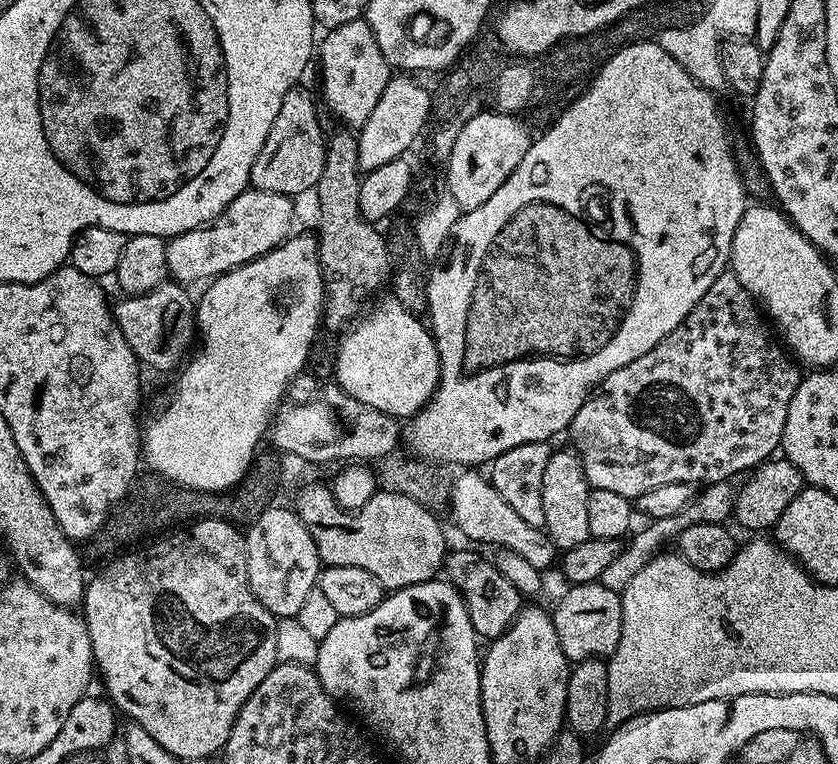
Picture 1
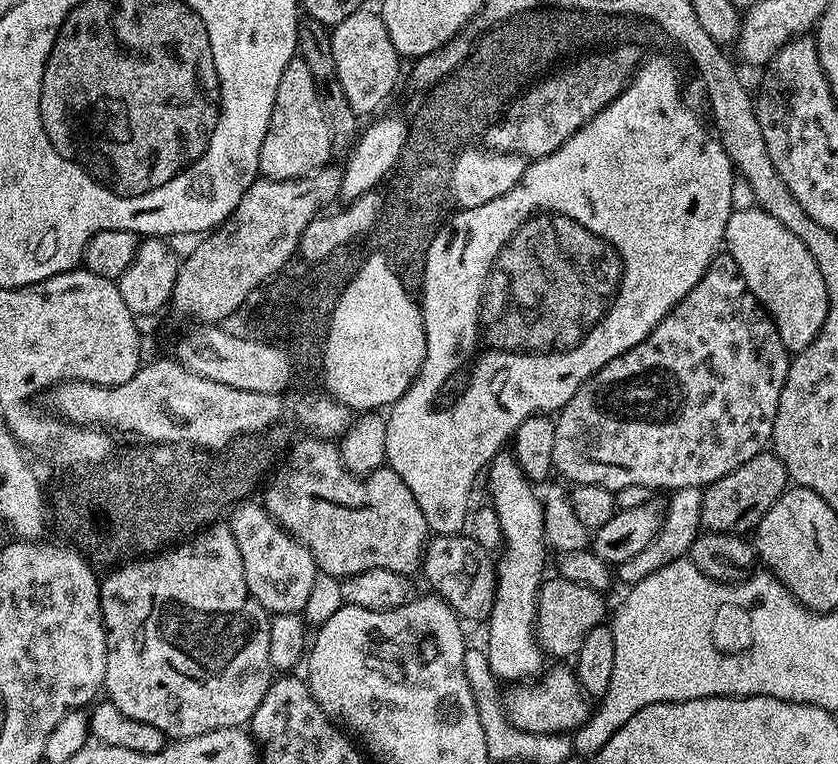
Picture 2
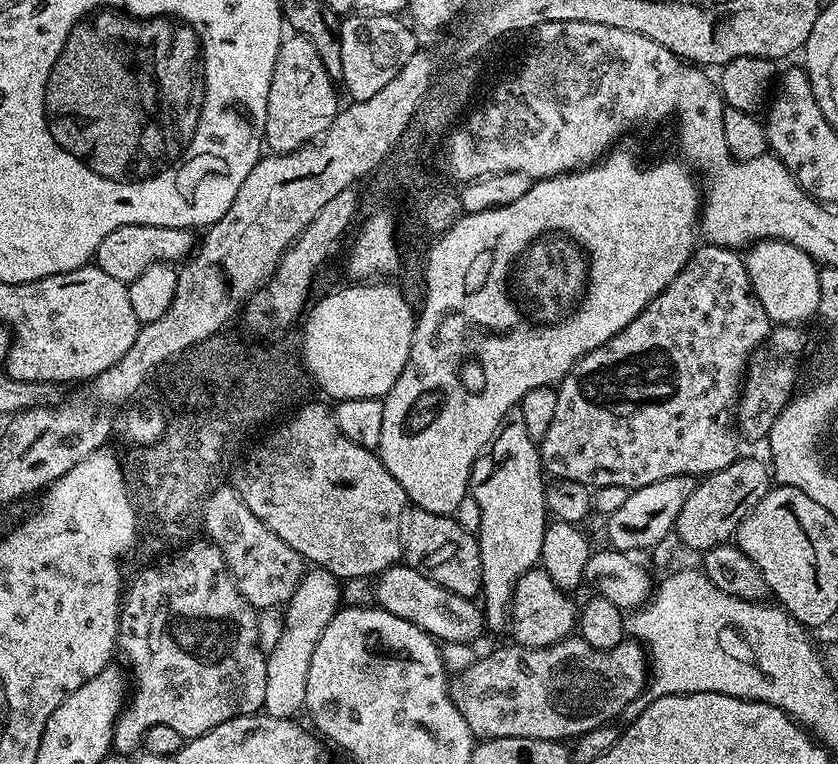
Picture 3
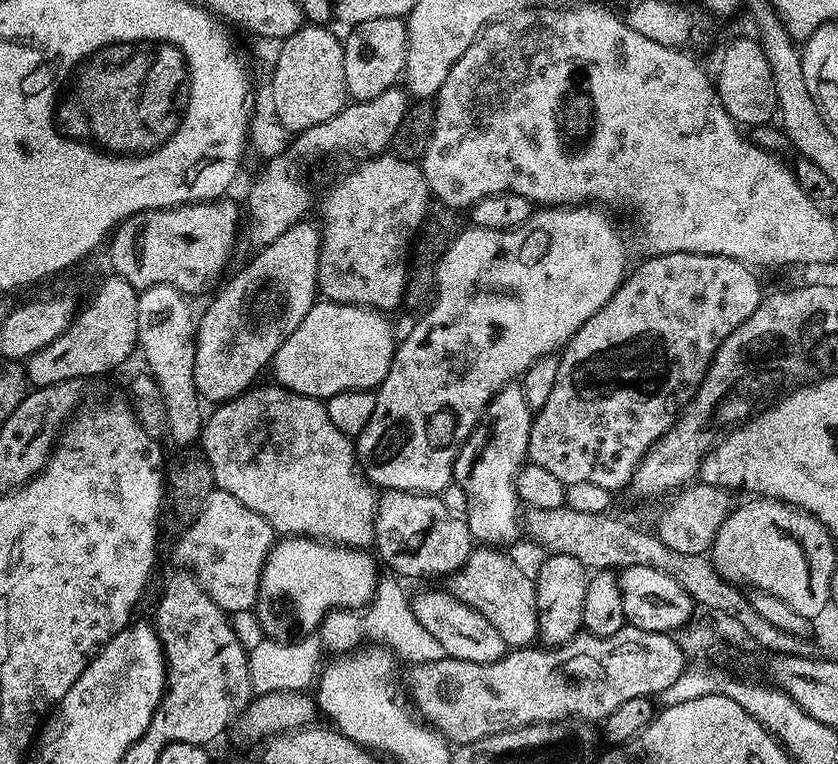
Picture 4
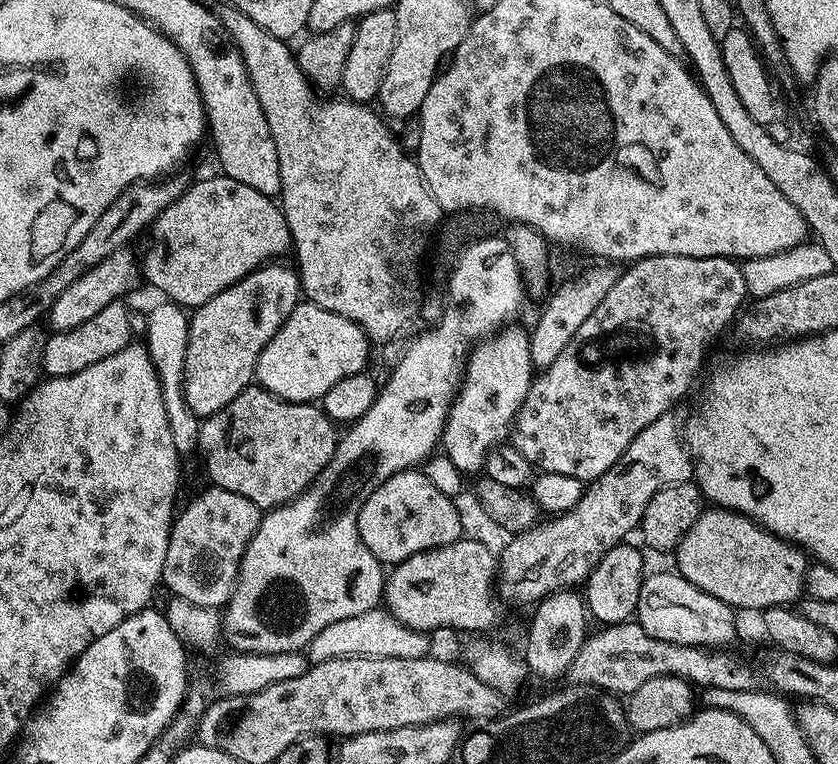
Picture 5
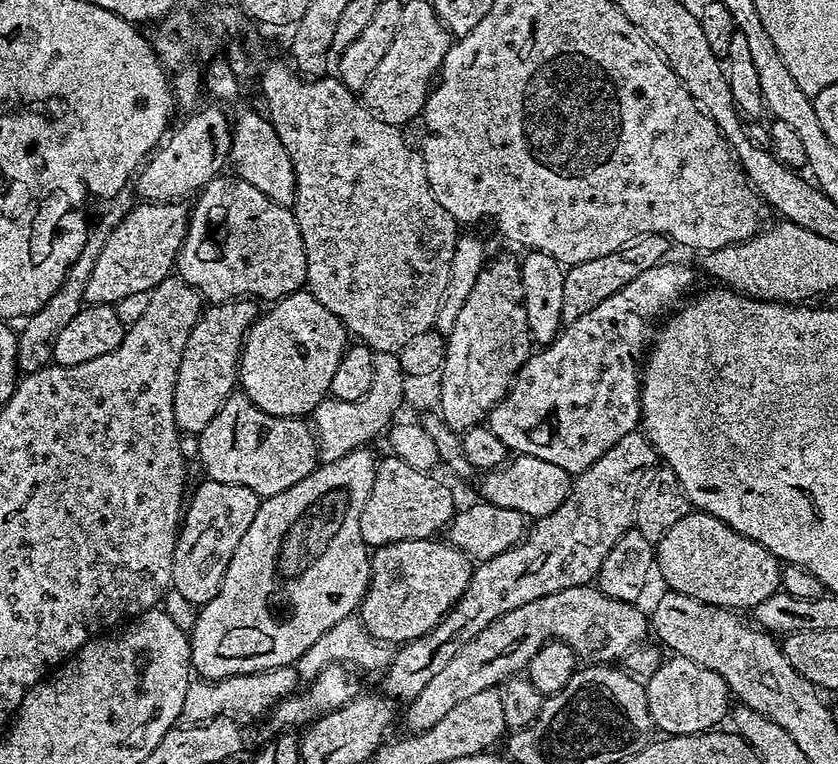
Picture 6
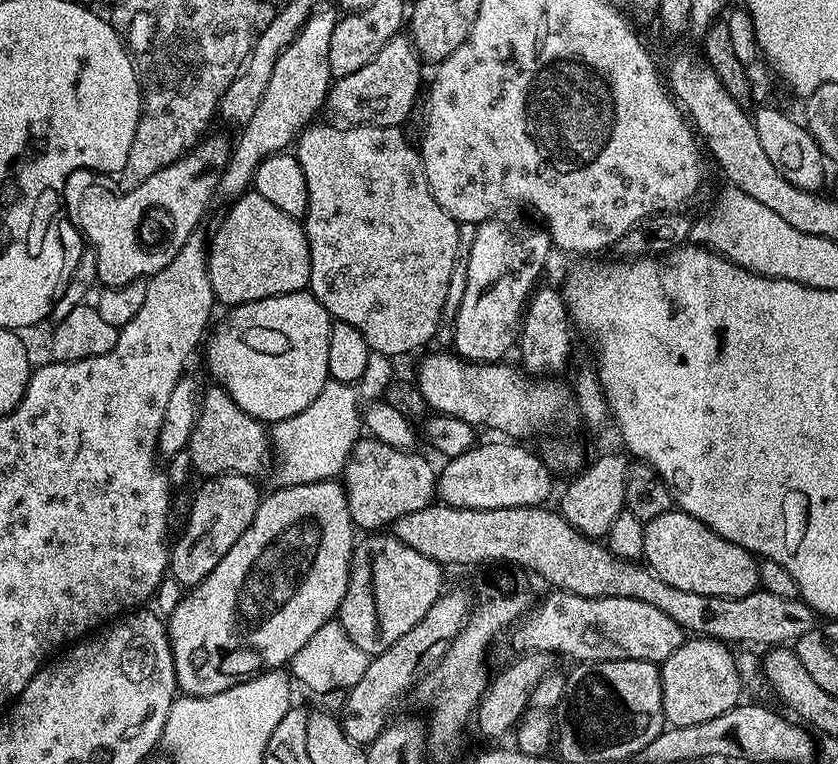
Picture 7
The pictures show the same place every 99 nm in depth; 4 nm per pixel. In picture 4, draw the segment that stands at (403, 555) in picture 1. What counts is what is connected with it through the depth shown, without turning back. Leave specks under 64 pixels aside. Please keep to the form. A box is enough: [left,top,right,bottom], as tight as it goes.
[202,386,377,549]

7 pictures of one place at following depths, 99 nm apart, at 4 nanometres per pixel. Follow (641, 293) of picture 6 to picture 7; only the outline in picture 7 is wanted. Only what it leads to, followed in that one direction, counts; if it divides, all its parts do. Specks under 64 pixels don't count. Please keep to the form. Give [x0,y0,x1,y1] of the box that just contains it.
[415,352,610,442]

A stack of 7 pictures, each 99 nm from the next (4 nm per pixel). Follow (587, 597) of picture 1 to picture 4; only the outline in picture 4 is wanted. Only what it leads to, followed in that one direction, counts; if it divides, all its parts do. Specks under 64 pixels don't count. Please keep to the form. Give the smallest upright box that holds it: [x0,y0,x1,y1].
[446,546,538,648]

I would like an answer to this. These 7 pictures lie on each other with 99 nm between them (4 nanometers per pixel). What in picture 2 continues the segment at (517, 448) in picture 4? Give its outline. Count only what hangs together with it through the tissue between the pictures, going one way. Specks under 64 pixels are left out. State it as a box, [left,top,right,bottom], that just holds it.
[486,450,546,682]

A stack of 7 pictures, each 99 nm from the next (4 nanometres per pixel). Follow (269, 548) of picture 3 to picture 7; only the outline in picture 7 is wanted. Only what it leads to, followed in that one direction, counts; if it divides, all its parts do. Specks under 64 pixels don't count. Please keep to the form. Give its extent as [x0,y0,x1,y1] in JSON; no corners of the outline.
[170,472,262,590]

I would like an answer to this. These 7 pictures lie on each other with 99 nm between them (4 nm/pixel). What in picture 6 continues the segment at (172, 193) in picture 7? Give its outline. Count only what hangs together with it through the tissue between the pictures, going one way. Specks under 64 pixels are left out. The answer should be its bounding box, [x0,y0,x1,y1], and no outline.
[84,202,189,306]

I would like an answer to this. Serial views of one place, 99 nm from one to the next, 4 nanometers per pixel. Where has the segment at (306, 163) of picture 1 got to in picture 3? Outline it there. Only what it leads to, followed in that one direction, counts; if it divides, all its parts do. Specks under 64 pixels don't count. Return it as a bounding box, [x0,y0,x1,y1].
[264,35,342,154]

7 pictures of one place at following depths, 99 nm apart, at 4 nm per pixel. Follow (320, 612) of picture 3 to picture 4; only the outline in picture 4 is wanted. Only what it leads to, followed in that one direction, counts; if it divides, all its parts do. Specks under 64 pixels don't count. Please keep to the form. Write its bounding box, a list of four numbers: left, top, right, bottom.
[230,610,322,693]

